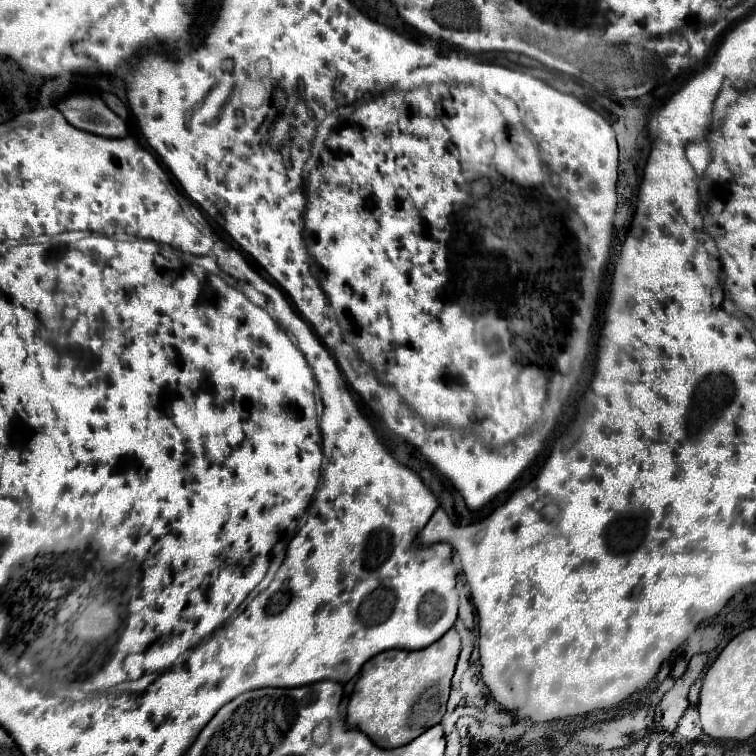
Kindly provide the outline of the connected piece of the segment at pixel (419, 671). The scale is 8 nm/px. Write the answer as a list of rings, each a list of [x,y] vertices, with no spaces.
[[[448,629],[434,645],[420,651],[382,651],[364,663],[360,679],[348,701],[348,723],[370,737],[376,747],[394,749],[408,745],[446,713],[450,679],[460,653],[456,629]]]

